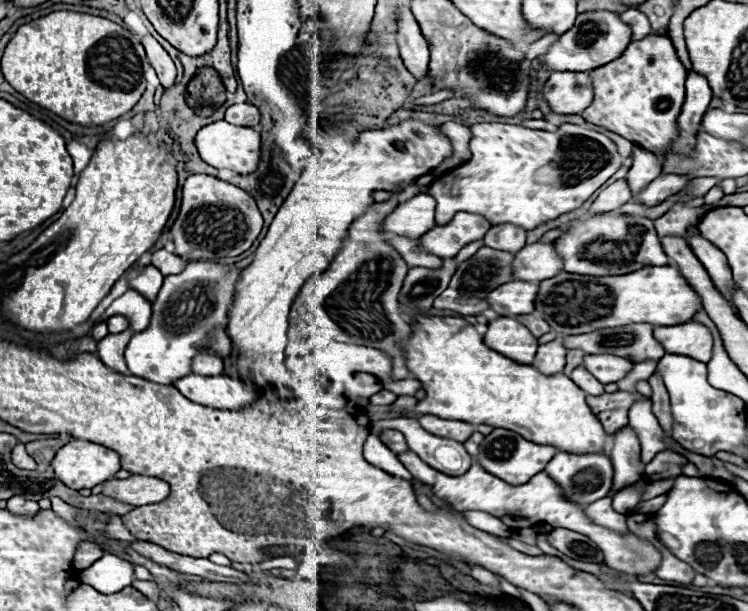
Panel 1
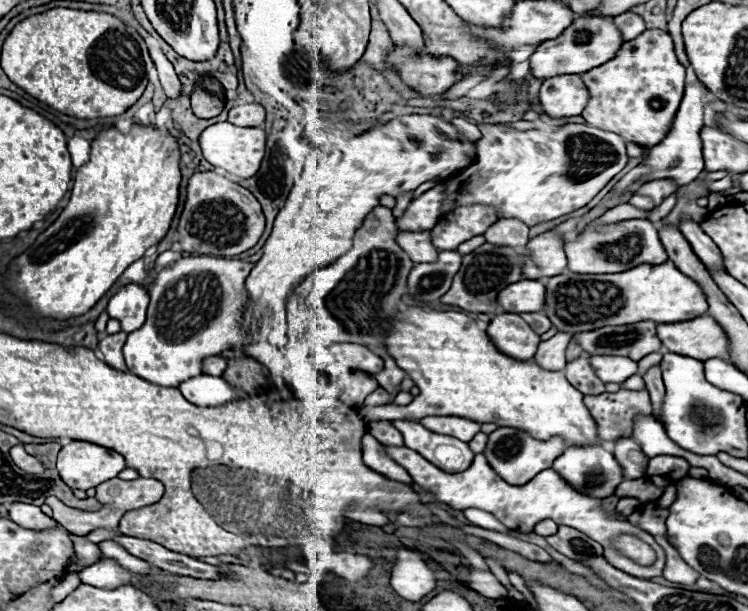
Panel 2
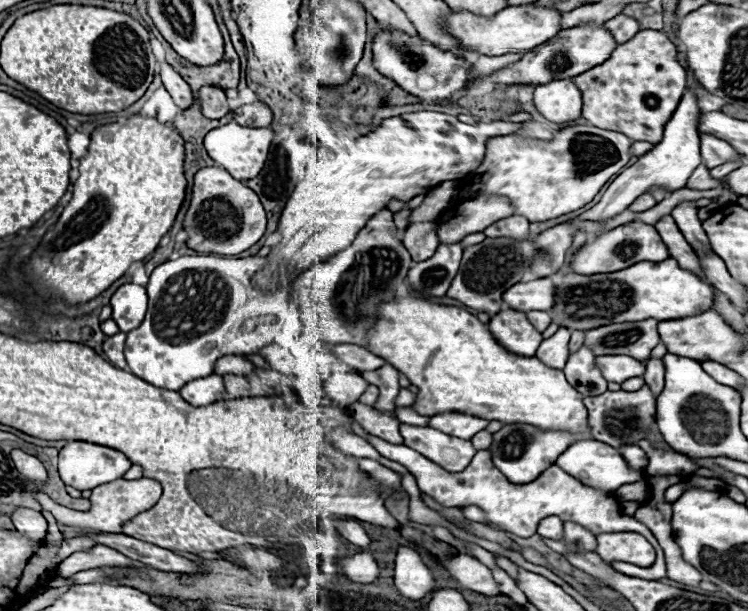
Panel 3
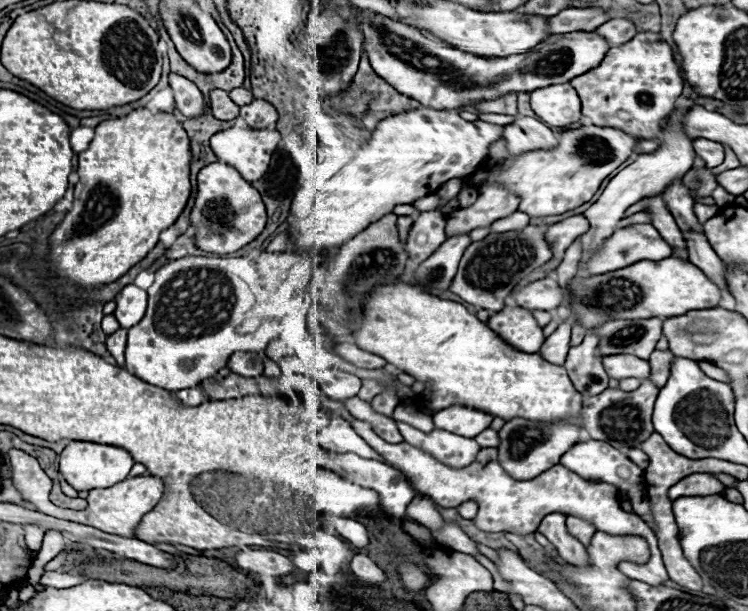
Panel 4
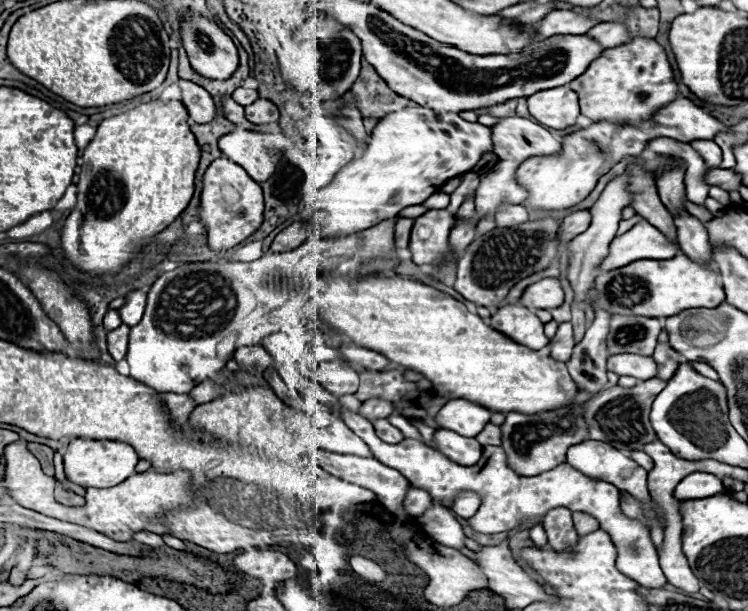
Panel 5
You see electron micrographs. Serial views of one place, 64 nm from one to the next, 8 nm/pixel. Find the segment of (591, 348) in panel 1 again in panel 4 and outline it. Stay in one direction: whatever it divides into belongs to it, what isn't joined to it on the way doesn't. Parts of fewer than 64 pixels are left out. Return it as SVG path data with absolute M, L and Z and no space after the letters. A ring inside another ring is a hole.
M612 320L602 324L596 330L596 336L600 338L598 350L602 356L632 354L648 360L662 336L662 320Z

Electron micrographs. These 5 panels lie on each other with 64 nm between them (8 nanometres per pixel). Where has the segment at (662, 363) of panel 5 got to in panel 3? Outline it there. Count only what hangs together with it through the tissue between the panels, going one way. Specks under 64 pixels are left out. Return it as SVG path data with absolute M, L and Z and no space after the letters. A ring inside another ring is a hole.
M650 358L646 364L644 380L650 386L654 398L660 396L660 390L664 390L664 364L660 358Z

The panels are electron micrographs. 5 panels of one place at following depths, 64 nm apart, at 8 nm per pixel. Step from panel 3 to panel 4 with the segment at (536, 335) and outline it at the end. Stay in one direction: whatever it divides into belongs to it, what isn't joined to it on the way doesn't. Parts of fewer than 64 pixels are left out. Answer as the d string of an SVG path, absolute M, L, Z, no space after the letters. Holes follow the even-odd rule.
M506 306L488 320L488 326L512 348L520 352L538 352L544 344L542 328L536 324L532 314L518 306Z

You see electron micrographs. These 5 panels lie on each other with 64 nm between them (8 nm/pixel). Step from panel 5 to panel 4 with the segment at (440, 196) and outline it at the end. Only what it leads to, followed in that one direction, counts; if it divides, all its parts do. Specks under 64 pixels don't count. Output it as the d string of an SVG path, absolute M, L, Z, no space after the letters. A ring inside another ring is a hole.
M431 194L422 199L417 200L412 205L419 211L434 210L440 204L440 199L436 194Z

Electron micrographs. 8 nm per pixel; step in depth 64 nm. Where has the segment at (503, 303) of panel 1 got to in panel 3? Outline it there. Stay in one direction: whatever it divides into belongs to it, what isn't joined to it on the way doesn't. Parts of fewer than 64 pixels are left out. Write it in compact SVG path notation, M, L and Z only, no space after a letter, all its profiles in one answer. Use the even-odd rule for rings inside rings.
M538 278L532 282L518 282L508 288L504 294L504 304L512 310L530 312L530 310L550 310L552 308L554 284L550 278Z

